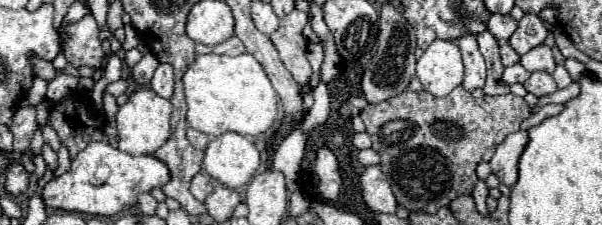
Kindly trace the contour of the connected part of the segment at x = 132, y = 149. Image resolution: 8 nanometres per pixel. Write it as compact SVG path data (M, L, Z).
M151 88L133 92L129 96L129 100L123 106L119 106L119 112L115 118L117 132L119 132L119 150L133 154L133 156L135 154L153 154L171 136L171 128L169 128L171 110L173 110L171 102L157 96Z

